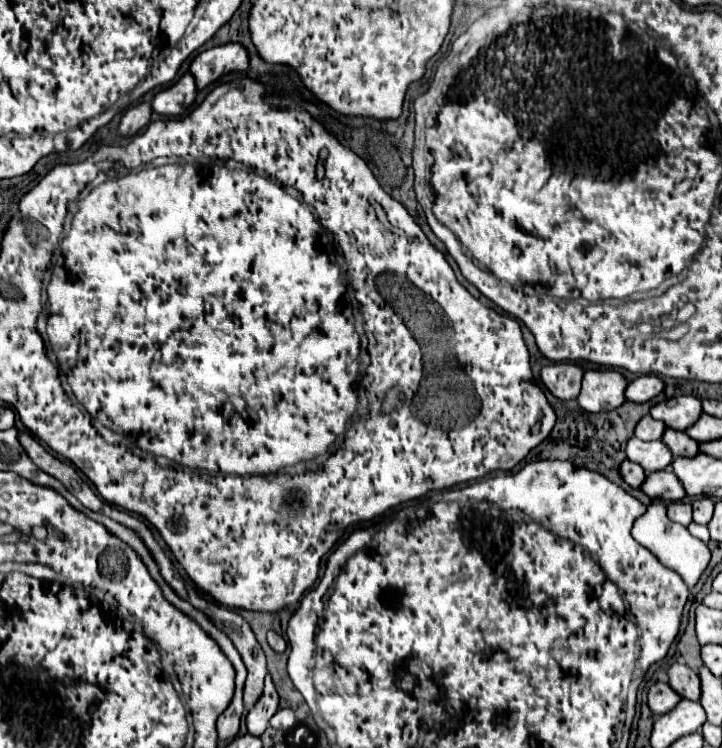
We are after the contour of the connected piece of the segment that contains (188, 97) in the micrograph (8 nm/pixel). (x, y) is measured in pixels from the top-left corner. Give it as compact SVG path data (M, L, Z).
M187 72L175 82L175 86L161 90L153 98L151 108L161 116L179 116L193 104L193 100L195 100L195 82L193 76Z

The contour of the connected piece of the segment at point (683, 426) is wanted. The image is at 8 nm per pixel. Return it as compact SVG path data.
M679 396L669 402L659 402L651 408L651 416L665 422L673 430L687 430L699 420L701 414L701 400L695 396Z

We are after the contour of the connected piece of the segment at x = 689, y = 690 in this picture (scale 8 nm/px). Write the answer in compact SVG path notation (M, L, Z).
M673 664L669 668L669 686L679 692L681 698L687 700L699 700L701 698L701 684L699 674L683 664Z

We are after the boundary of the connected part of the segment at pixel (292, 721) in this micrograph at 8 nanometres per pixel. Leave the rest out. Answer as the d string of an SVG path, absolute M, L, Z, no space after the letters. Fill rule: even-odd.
M285 708L285 710L279 710L273 718L271 718L271 726L275 730L291 730L293 726L297 724L297 718L295 718L295 712L291 708Z

